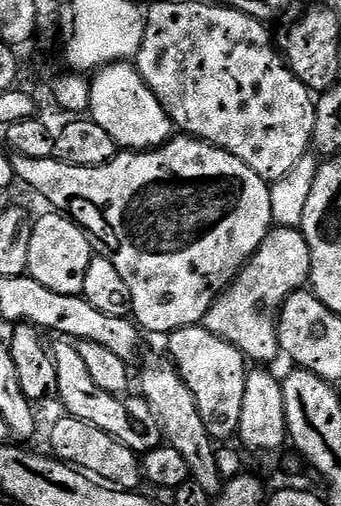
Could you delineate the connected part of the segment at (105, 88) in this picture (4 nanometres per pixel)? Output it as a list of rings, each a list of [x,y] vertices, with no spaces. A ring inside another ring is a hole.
[[[113,62],[95,71],[90,85],[91,121],[97,122],[115,140],[117,147],[125,151],[153,150],[155,146],[163,146],[173,137],[174,127],[172,119],[158,104],[154,92],[150,92],[142,76],[136,71],[135,65],[128,62]],[[96,78],[96,79],[95,79]]]

